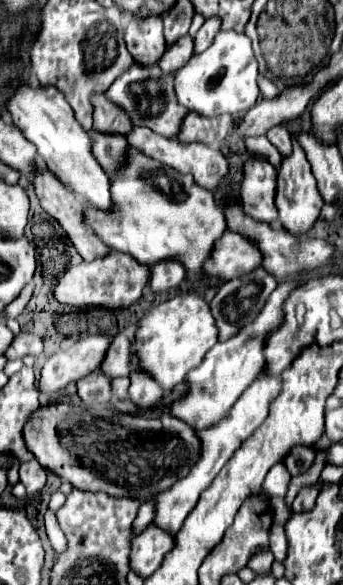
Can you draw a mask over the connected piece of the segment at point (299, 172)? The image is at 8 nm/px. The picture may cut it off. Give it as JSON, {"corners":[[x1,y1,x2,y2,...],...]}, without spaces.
{"corners":[[293,133,291,137,293,137,293,153,283,159,283,165,277,173,277,201,275,203,279,209,281,225,291,235,301,235,301,233,307,233,313,227,313,223,317,221,319,211,323,207,323,199,315,185,315,177,311,173,311,165,305,157,305,151,301,151,301,147,297,143,297,133]]}

